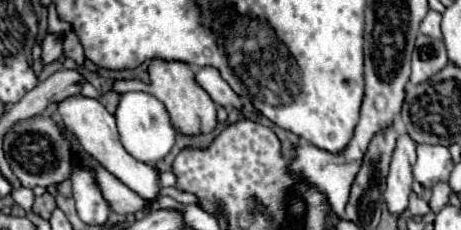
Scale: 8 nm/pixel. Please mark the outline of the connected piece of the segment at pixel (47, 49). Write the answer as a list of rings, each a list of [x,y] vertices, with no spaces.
[[[45,35],[45,41],[43,41],[43,63],[51,63],[55,59],[59,59],[63,53],[63,37],[61,35]]]

